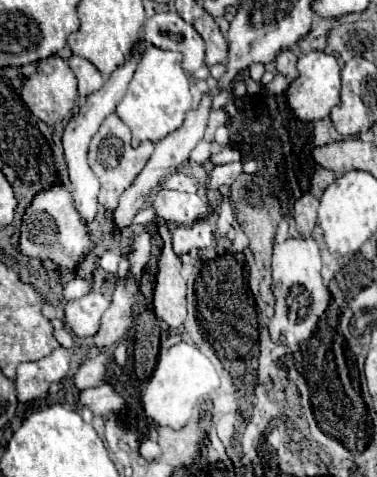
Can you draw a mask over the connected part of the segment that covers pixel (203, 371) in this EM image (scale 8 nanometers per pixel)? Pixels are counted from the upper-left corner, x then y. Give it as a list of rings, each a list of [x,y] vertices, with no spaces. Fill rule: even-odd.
[[[182,341],[162,351],[158,357],[154,375],[150,377],[146,389],[142,391],[142,405],[144,405],[146,417],[152,419],[158,427],[170,427],[178,431],[188,423],[194,407],[218,385],[220,385],[220,377],[212,361],[204,353],[200,353],[200,349],[194,343]]]

